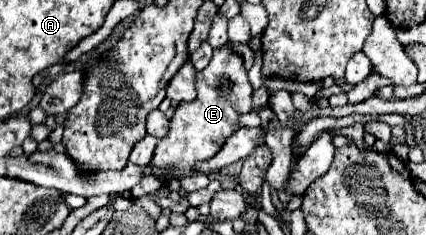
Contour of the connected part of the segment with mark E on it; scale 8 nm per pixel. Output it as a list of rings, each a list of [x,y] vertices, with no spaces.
[[[226,43],[214,49],[214,55],[206,69],[196,75],[198,97],[190,103],[180,103],[170,121],[170,131],[158,141],[152,165],[160,169],[174,169],[174,175],[166,175],[162,181],[182,179],[192,175],[192,165],[214,157],[224,141],[238,129],[238,115],[252,111],[252,85],[248,81],[242,57]]]

